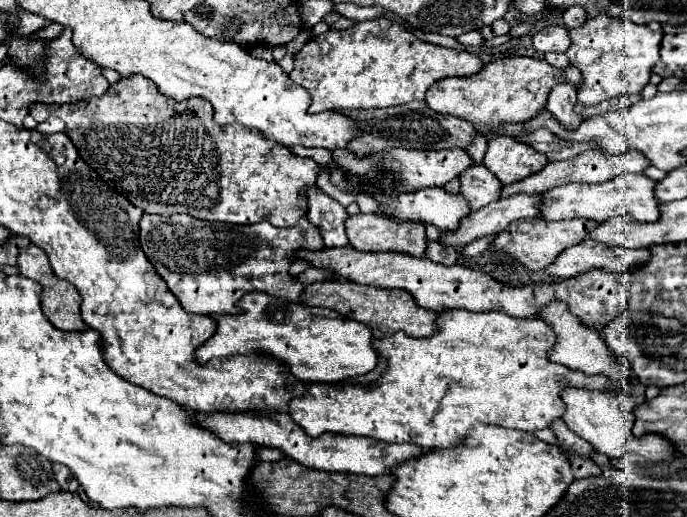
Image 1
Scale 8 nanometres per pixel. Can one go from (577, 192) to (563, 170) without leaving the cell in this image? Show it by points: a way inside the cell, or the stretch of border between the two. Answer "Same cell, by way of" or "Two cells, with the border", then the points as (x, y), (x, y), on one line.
Two cells, with the border (541, 194), (553, 187), (568, 185), (569, 183), (599, 184), (617, 175), (643, 172)

